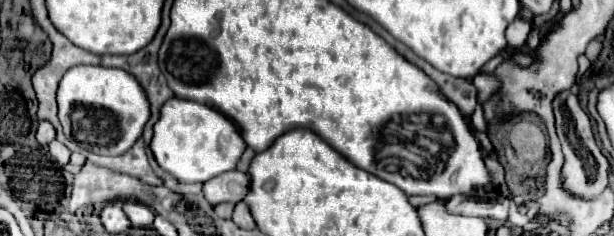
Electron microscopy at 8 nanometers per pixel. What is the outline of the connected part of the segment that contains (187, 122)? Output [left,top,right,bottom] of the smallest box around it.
[149,97,247,183]

